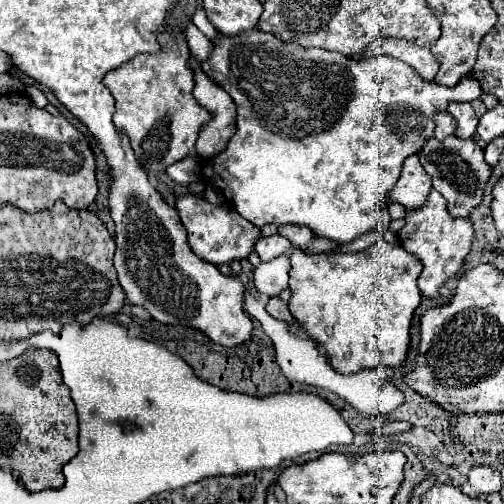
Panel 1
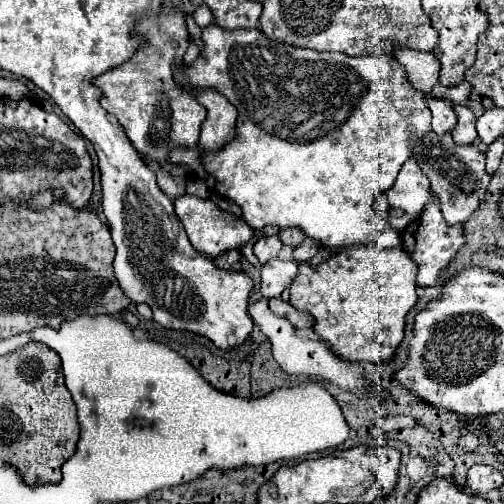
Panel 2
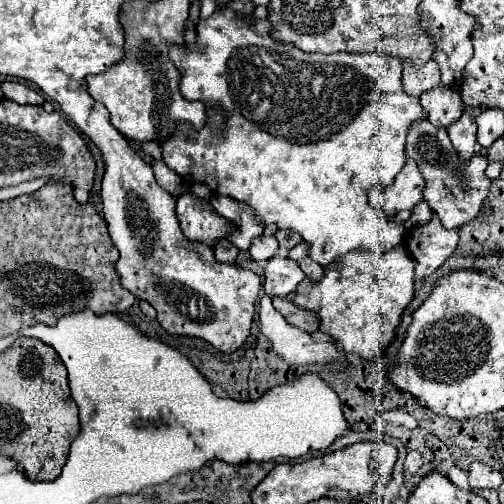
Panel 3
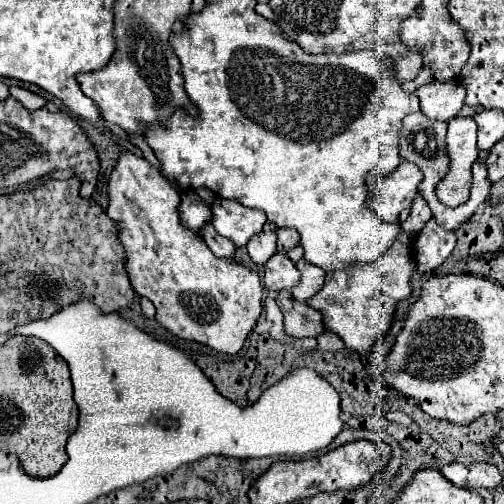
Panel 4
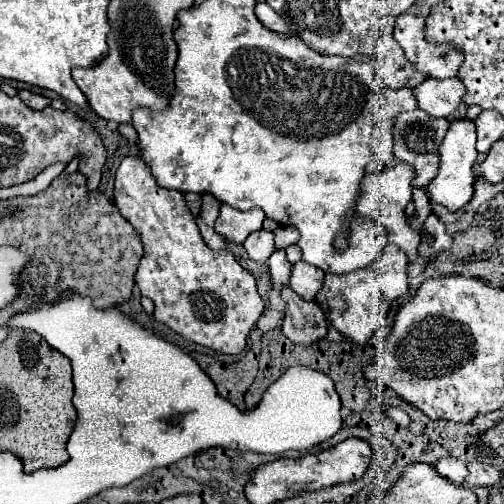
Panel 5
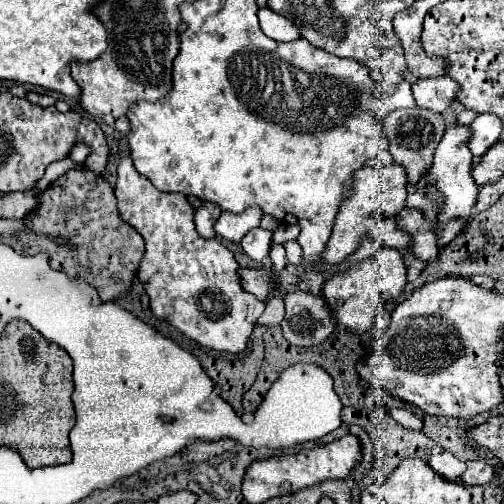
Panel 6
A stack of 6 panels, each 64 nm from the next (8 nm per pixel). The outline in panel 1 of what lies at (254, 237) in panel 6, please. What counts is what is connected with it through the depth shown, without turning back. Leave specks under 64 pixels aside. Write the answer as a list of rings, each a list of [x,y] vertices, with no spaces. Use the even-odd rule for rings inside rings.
[[[274,234],[274,236],[268,236],[268,238],[260,238],[260,240],[256,242],[256,248],[254,248],[254,250],[256,250],[256,254],[260,256],[262,262],[270,262],[270,260],[282,256],[282,252],[284,252],[288,246],[290,246],[290,242],[288,242],[284,236]]]

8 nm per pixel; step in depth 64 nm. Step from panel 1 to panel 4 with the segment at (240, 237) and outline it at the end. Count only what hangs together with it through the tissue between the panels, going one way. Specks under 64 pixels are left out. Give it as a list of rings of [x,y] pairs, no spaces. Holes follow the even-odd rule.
[[[186,190],[186,192],[182,192],[180,216],[182,216],[184,224],[190,230],[200,232],[200,228],[204,226],[204,222],[212,218],[212,212],[210,212],[210,206],[194,190]]]

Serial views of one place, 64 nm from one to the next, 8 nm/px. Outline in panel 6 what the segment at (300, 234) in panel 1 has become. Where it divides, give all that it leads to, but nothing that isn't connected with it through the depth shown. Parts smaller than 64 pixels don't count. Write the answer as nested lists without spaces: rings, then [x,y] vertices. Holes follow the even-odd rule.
[[[280,224],[274,230],[274,242],[284,244],[288,240],[296,240],[298,234],[300,234],[300,226],[296,226],[296,224]]]

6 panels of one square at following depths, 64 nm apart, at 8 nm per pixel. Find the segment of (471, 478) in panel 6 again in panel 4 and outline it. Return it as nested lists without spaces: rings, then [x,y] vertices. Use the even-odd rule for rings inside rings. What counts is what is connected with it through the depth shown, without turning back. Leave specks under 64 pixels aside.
[[[470,464],[468,474],[468,488],[496,488],[502,480],[500,472],[492,464]]]

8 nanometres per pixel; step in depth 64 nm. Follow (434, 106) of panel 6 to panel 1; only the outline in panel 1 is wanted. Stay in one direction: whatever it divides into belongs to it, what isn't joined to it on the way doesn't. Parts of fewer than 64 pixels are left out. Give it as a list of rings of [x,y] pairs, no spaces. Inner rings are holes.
[[[436,112],[436,116],[434,116],[434,124],[436,124],[436,128],[434,128],[434,136],[436,136],[438,140],[444,140],[446,136],[454,134],[454,130],[456,130],[456,120],[452,118],[450,112]]]

